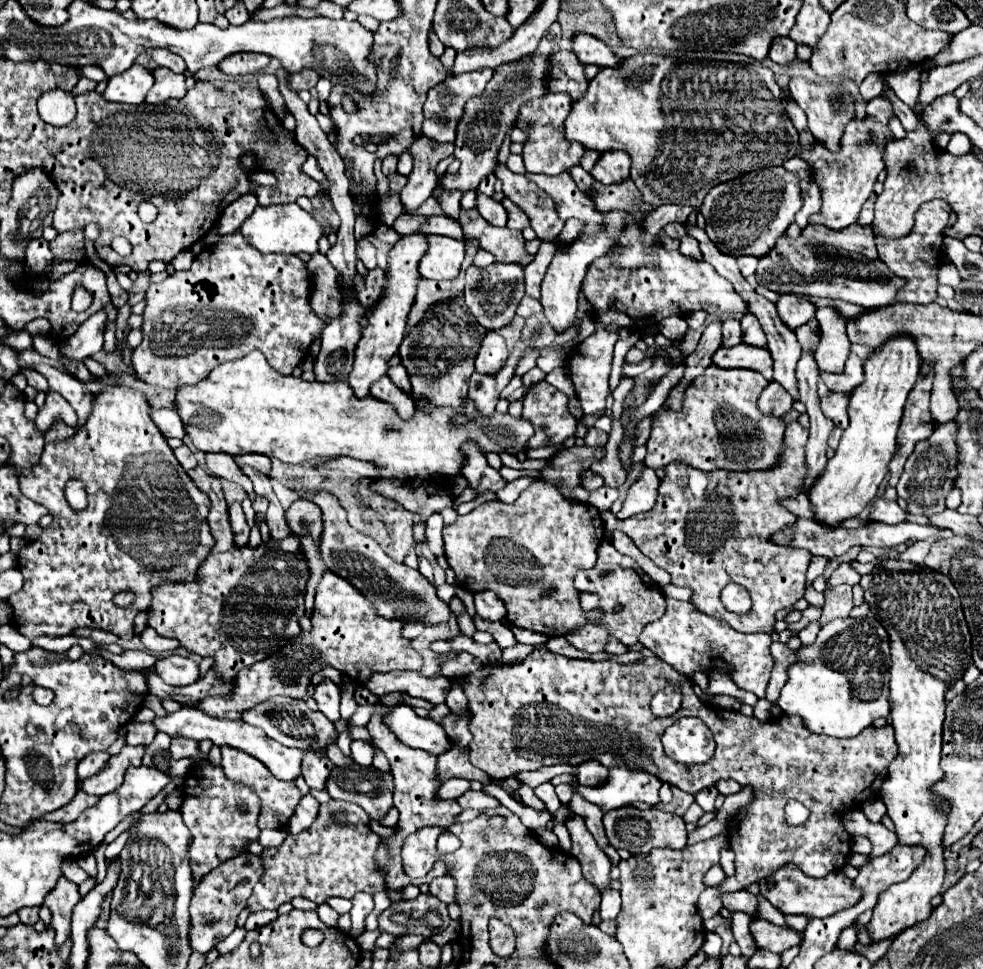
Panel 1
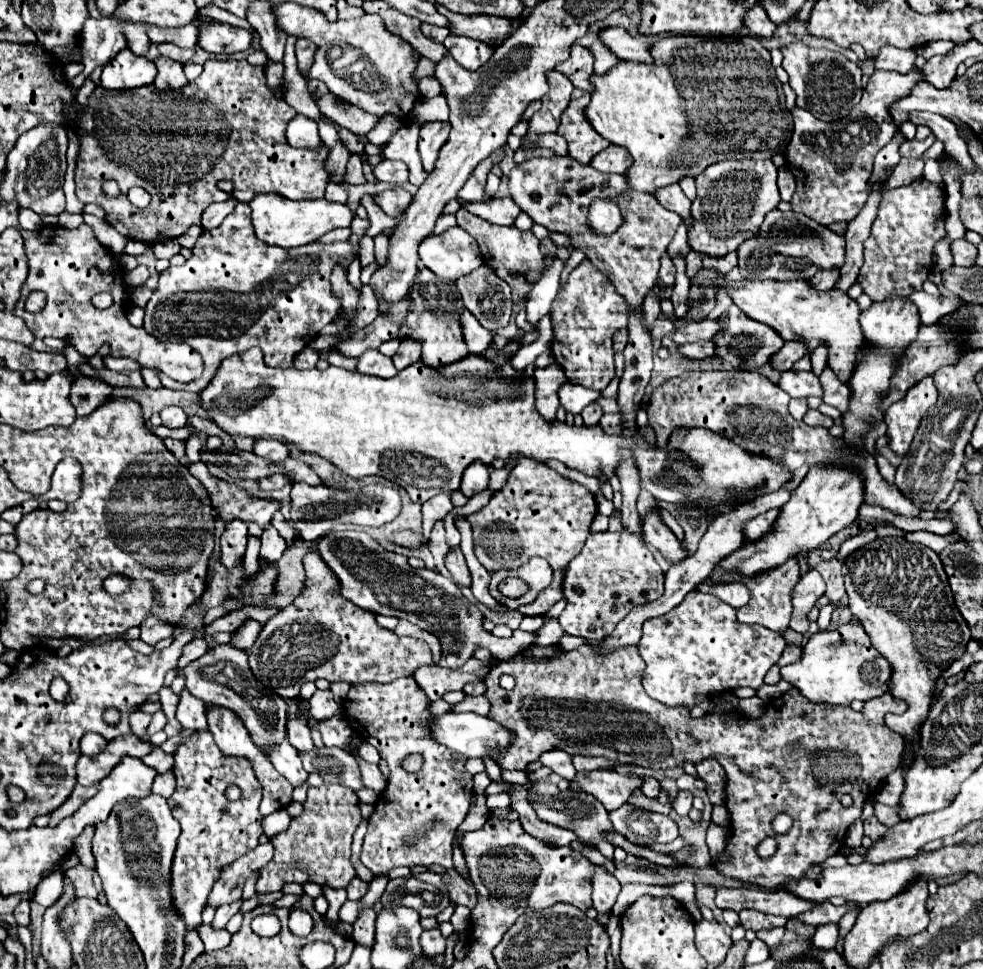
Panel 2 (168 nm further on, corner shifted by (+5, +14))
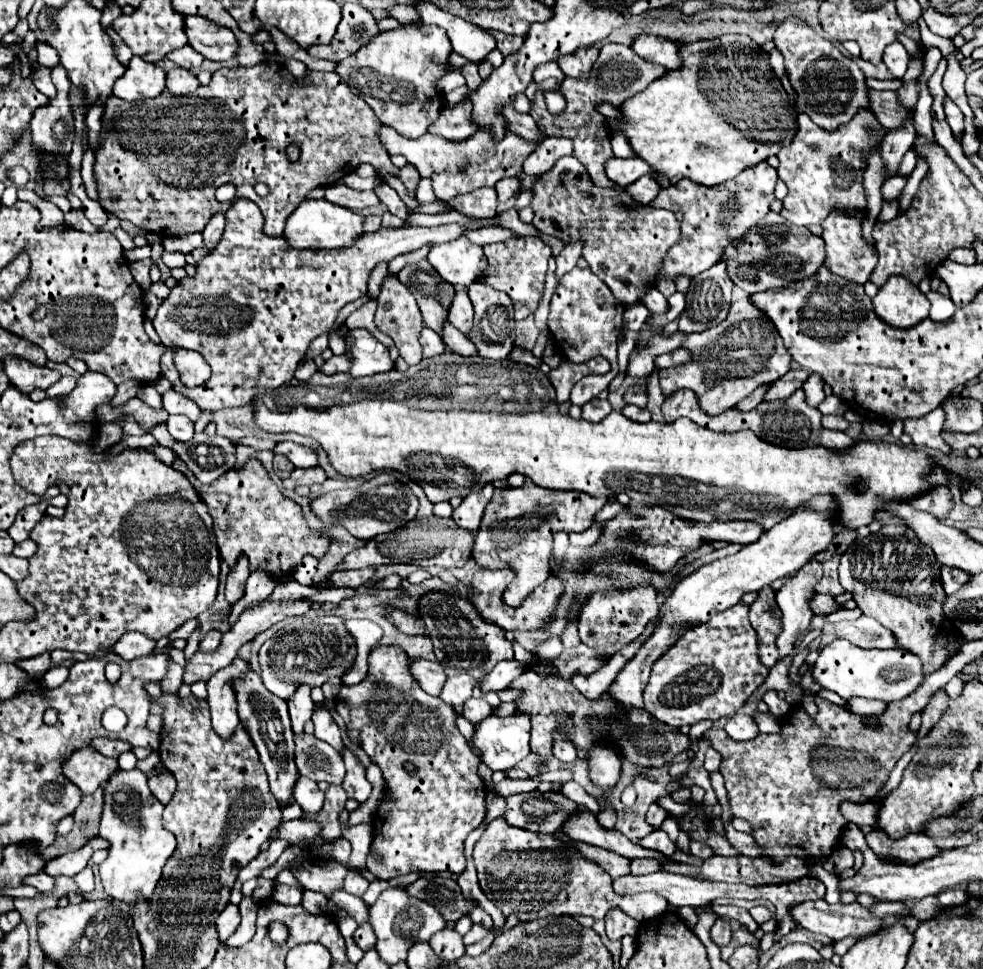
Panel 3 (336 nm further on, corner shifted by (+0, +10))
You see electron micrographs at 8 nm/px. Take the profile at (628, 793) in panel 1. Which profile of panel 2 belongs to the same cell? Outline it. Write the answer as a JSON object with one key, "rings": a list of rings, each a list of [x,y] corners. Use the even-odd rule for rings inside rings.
{"rings":[[[628,774],[628,776],[642,780],[640,790],[642,790],[646,796],[650,796],[650,798],[656,798],[656,796],[658,796],[658,792],[660,792],[660,780],[656,780],[654,776],[638,776],[638,774]]]}

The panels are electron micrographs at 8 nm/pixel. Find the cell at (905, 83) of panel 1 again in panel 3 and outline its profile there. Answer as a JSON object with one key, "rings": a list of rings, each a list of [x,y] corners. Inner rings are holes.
{"rings":[[[893,42],[893,44],[887,46],[885,56],[883,56],[883,62],[887,64],[887,68],[889,68],[897,78],[901,78],[901,76],[905,74],[907,66],[909,66],[909,54],[907,54],[907,50],[903,48],[903,44]]]}

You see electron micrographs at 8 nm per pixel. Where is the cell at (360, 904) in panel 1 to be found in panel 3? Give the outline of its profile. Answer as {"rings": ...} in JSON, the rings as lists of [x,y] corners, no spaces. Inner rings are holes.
{"rings":[[[349,872],[349,874],[345,876],[343,890],[349,892],[349,894],[353,894],[353,896],[363,896],[365,890],[367,890],[367,886],[369,886],[369,882],[367,882],[361,874],[357,874],[357,872]]]}

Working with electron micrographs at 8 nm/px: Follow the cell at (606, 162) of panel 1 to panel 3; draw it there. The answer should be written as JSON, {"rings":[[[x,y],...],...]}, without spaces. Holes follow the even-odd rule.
{"rings":[[[611,158],[611,162],[607,162],[609,180],[619,184],[621,188],[633,184],[637,178],[645,176],[649,170],[651,168],[641,158],[627,158],[627,160],[625,158]]]}

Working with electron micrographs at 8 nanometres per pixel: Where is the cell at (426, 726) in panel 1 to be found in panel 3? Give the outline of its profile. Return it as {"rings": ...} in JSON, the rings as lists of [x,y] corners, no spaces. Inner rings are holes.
{"rings":[[[515,714],[509,718],[489,716],[475,726],[473,746],[483,754],[483,764],[487,764],[491,770],[507,770],[529,754],[529,730],[531,730],[531,722],[527,714],[519,714],[519,716]]]}

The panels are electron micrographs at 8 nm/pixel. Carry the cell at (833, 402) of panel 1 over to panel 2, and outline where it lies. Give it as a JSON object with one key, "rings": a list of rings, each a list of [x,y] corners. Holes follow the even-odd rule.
{"rings":[[[788,370],[782,374],[778,386],[788,392],[792,398],[822,398],[824,390],[820,384],[820,378],[814,372],[796,372],[796,370]]]}

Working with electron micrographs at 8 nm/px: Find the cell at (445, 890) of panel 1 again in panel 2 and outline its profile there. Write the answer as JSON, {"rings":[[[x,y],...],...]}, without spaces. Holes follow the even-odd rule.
{"rings":[[[446,870],[442,874],[442,882],[448,888],[450,900],[456,904],[464,904],[468,908],[474,908],[476,902],[476,890],[464,882],[464,878],[456,870]]]}

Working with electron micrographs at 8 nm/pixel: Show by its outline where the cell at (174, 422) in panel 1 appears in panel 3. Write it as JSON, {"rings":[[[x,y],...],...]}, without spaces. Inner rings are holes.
{"rings":[[[171,416],[167,422],[169,434],[179,442],[189,442],[193,438],[193,422],[187,416]]]}

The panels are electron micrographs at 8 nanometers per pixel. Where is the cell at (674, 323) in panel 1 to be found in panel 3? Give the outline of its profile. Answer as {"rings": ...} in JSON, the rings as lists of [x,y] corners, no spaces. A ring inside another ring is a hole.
{"rings":[[[649,288],[645,292],[645,296],[641,298],[641,304],[645,308],[649,308],[653,314],[665,314],[669,310],[669,304],[667,304],[667,298],[657,290],[657,288]]]}

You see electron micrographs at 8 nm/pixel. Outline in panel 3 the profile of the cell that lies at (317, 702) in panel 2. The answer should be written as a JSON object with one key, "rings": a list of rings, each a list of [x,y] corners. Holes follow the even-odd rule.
{"rings":[[[319,706],[313,714],[313,724],[315,724],[315,736],[327,744],[331,744],[337,754],[343,754],[343,740],[341,740],[341,732],[339,732],[339,726],[335,724],[335,720],[331,718],[331,714]]]}

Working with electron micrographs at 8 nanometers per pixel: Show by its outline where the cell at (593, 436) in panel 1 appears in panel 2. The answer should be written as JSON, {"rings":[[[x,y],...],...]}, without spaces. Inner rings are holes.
{"rings":[[[592,402],[590,406],[586,406],[582,410],[582,420],[586,426],[596,426],[596,422],[602,418],[602,408],[598,406],[598,402]]]}

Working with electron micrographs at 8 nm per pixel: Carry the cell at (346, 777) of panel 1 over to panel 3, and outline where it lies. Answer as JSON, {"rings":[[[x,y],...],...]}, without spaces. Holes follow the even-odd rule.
{"rings":[[[295,734],[295,762],[301,776],[315,782],[325,780],[329,784],[341,784],[345,776],[343,758],[331,750],[325,742],[317,740],[313,734]]]}

